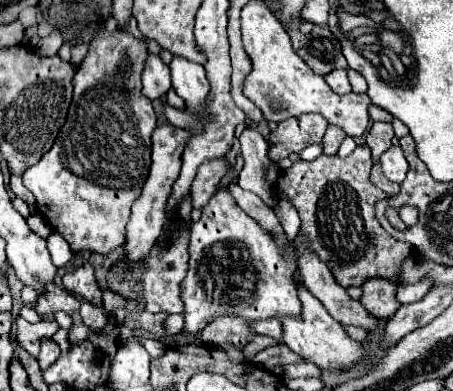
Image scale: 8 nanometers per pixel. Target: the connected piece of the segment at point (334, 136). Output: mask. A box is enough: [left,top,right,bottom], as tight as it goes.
[324,125,346,155]

